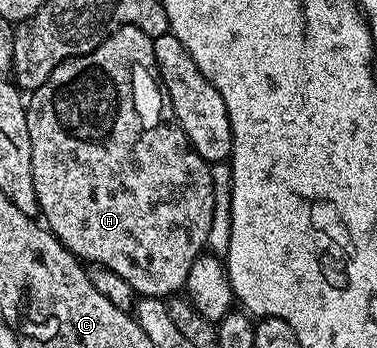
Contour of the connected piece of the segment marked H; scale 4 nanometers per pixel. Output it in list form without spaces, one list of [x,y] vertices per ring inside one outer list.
[[[129,24],[117,28],[103,44],[96,46],[96,50],[83,56],[73,56],[70,60],[57,64],[52,74],[48,74],[44,86],[37,88],[29,97],[26,117],[28,138],[32,142],[32,182],[36,182],[38,211],[50,233],[79,260],[99,264],[120,274],[120,278],[124,278],[124,282],[128,282],[128,286],[132,286],[132,290],[139,297],[170,298],[181,293],[186,286],[188,270],[192,270],[192,262],[196,262],[196,258],[203,255],[207,247],[208,230],[212,226],[212,218],[216,211],[214,176],[210,173],[213,172],[211,165],[207,164],[204,158],[200,158],[200,154],[196,154],[184,130],[174,118],[166,89],[158,79],[158,63],[152,37],[144,34],[144,30]]]

